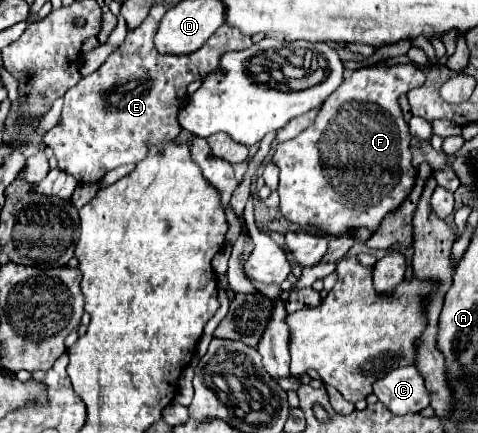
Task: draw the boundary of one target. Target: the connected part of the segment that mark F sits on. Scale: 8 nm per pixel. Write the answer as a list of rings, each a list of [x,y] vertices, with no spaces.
[[[378,62],[374,66],[354,70],[352,76],[346,78],[342,86],[322,104],[314,124],[302,130],[298,138],[278,144],[272,154],[272,164],[280,170],[278,194],[282,216],[300,228],[310,226],[326,236],[340,236],[358,226],[366,226],[370,232],[376,232],[386,214],[398,210],[416,184],[416,170],[412,166],[410,152],[412,136],[402,116],[398,98],[412,88],[422,86],[424,80],[424,72],[412,64],[386,66],[384,62]]]

